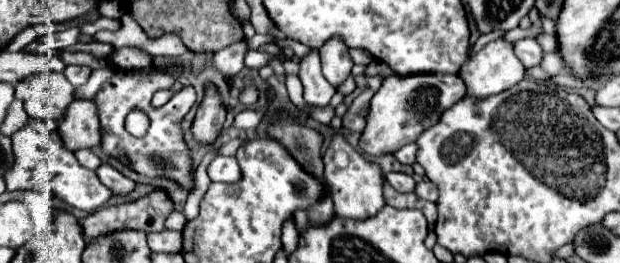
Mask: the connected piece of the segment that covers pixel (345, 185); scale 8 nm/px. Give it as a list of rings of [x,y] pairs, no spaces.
[[[343,133],[333,137],[331,145],[323,155],[323,161],[325,161],[325,181],[333,189],[333,203],[337,215],[351,217],[351,219],[367,219],[385,207],[385,197],[383,197],[385,177],[381,167],[365,159],[361,153],[357,153],[355,147],[349,145]]]

